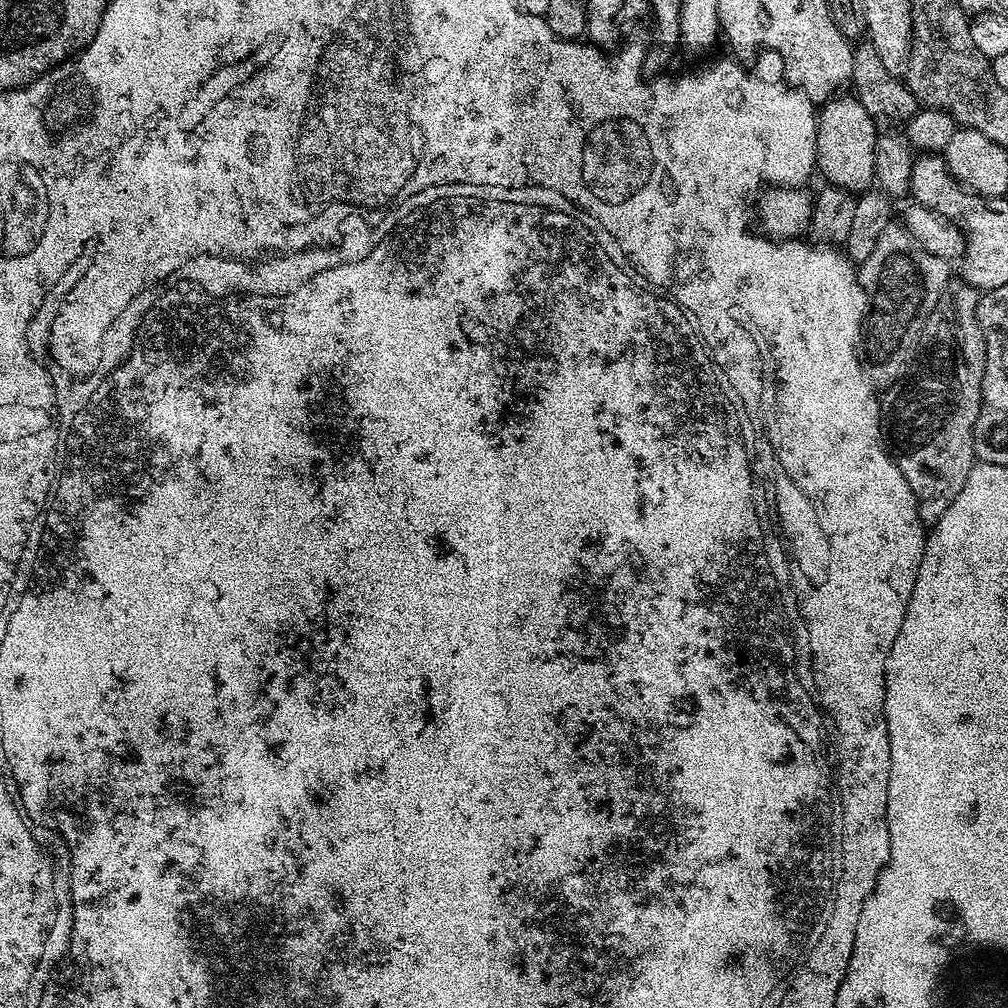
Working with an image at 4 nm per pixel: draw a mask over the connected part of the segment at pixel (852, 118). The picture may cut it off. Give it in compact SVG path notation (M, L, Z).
M837 94L825 101L816 118L816 168L827 183L861 194L873 187L874 146L878 135L878 121L862 106L855 95Z

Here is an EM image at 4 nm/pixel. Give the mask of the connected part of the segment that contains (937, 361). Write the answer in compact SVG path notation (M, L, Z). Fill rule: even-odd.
M962 278L949 279L934 310L926 318L918 337L918 355L904 377L887 388L882 396L882 432L892 460L902 470L902 478L910 482L925 525L934 526L946 514L950 502L958 498L958 490L966 486L966 478L977 463L974 450L974 426L981 410L980 383L986 366L984 335L976 320L981 293Z

